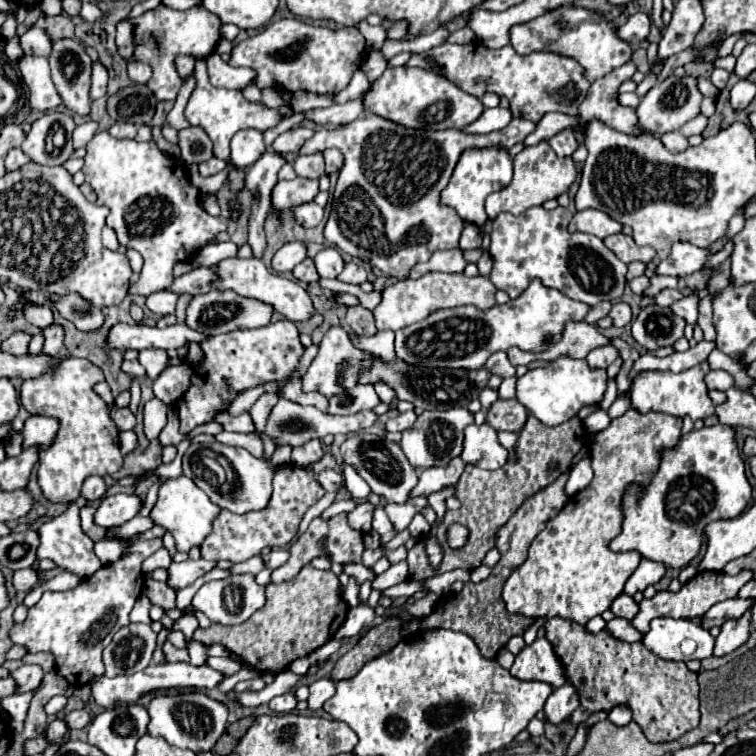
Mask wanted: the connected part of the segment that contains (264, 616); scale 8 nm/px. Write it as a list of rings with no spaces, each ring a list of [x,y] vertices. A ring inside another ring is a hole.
[[[306,564],[296,578],[282,584],[268,584],[264,608],[254,612],[244,624],[224,626],[212,622],[208,628],[196,628],[194,640],[204,646],[222,644],[260,674],[280,674],[296,658],[326,644],[346,620],[346,614],[348,604],[342,598],[338,576],[332,570],[316,570],[312,564]]]

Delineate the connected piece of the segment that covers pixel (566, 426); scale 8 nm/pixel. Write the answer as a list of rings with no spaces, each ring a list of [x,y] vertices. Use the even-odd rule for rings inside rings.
[[[532,414],[528,416],[526,426],[520,430],[518,434],[518,444],[514,448],[514,458],[510,462],[506,462],[504,468],[494,470],[494,472],[480,472],[480,468],[468,464],[456,484],[456,492],[454,496],[460,500],[460,510],[456,512],[446,512],[444,518],[440,520],[440,524],[434,524],[430,528],[430,536],[434,536],[438,540],[438,544],[442,546],[444,558],[442,562],[436,566],[428,564],[426,560],[426,544],[424,540],[418,540],[416,546],[412,550],[408,550],[408,564],[410,564],[410,580],[414,582],[422,582],[430,576],[436,574],[444,574],[456,568],[464,568],[464,570],[474,570],[482,564],[484,554],[494,548],[496,544],[496,532],[500,526],[504,526],[508,522],[508,518],[520,508],[520,504],[530,496],[536,494],[538,490],[546,488],[548,484],[552,484],[552,480],[556,480],[562,472],[568,470],[572,456],[576,456],[576,452],[584,446],[586,442],[586,430],[582,426],[582,420],[578,416],[574,416],[572,420],[556,426],[556,428],[548,428],[546,424],[542,424],[540,420],[536,420]],[[550,464],[558,464],[556,470],[550,470]],[[452,522],[460,522],[464,526],[470,528],[470,538],[466,548],[462,550],[452,550],[446,548],[446,528]]]

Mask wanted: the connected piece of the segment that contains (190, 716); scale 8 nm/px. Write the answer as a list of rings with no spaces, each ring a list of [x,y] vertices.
[[[188,692],[176,696],[156,696],[148,706],[148,714],[150,714],[150,724],[148,724],[150,736],[162,736],[172,746],[188,748],[196,754],[202,754],[212,750],[216,740],[224,734],[228,708],[222,702],[208,698],[206,694]]]

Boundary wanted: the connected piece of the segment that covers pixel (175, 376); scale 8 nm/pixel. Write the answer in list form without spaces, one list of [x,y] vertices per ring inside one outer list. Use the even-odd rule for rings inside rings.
[[[188,364],[168,366],[156,380],[154,380],[154,396],[158,400],[166,400],[166,404],[174,406],[190,388],[192,368]]]

